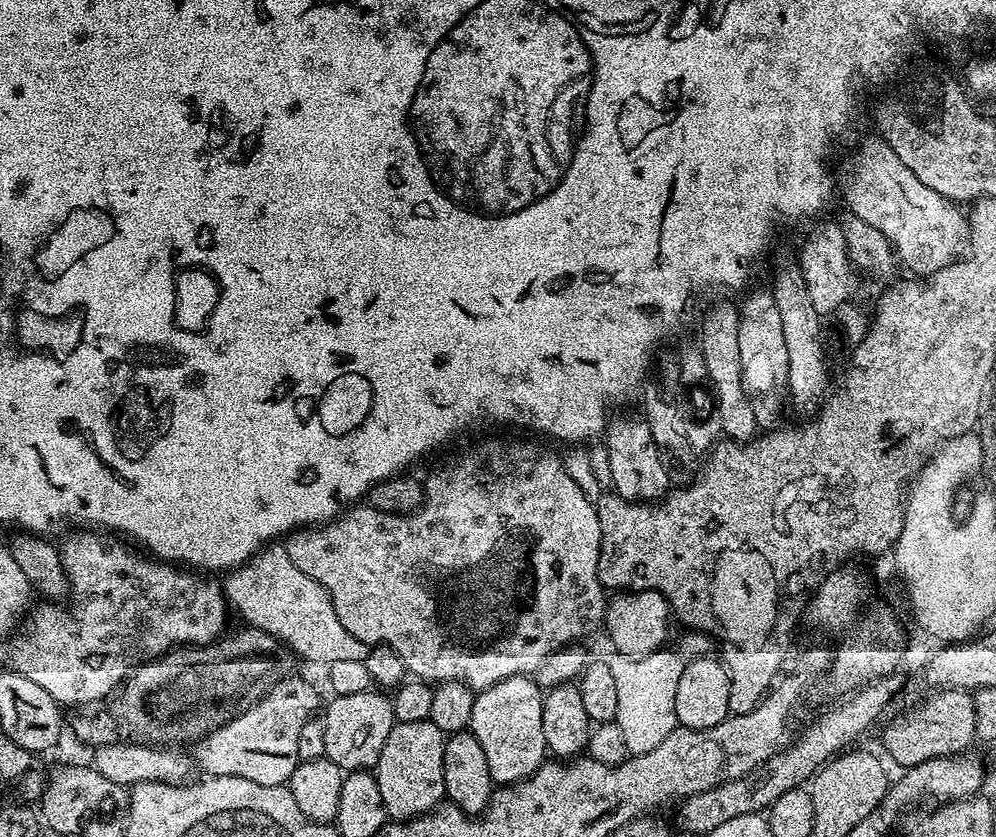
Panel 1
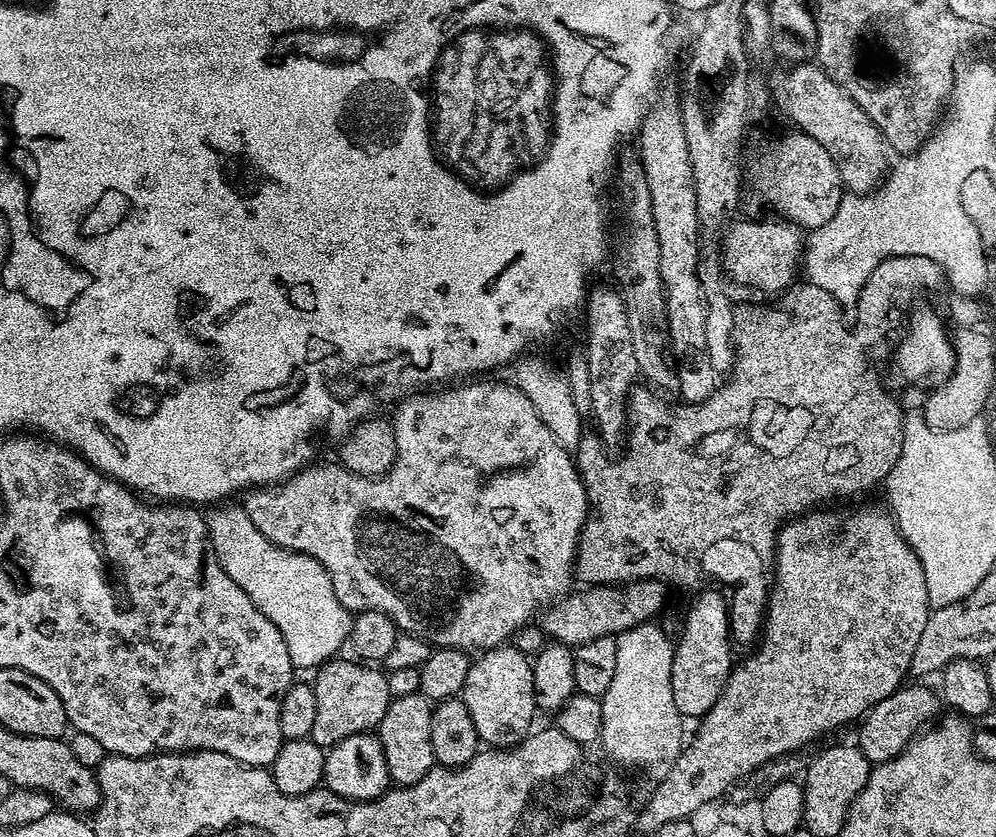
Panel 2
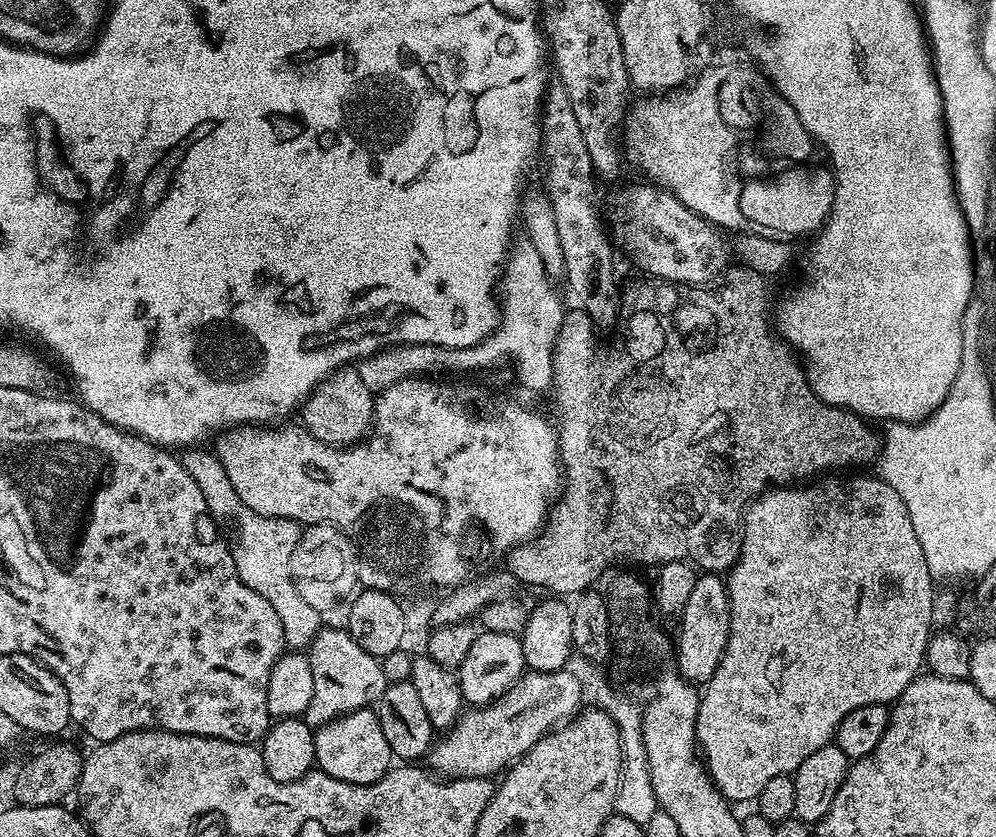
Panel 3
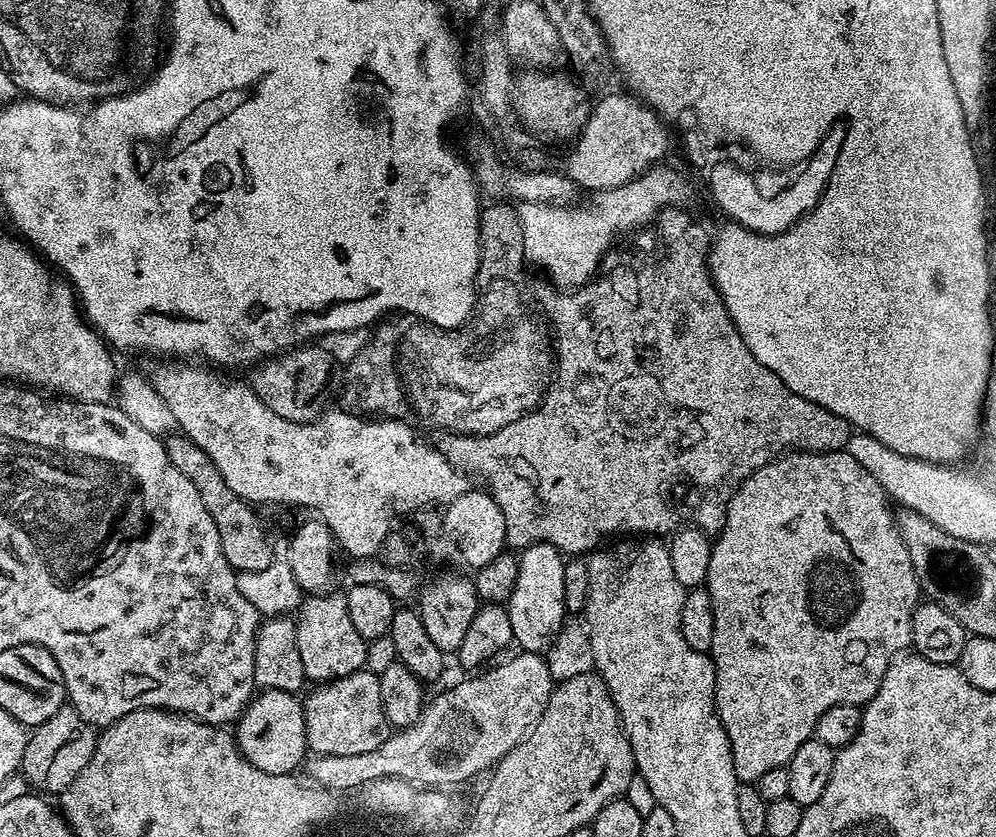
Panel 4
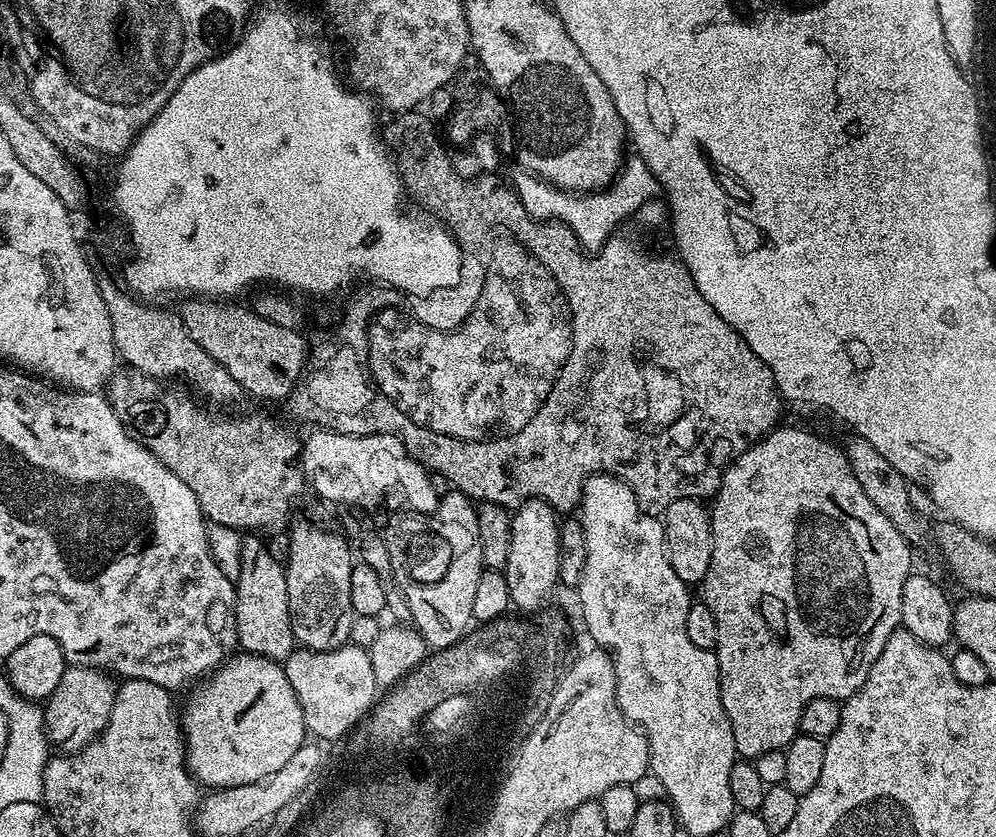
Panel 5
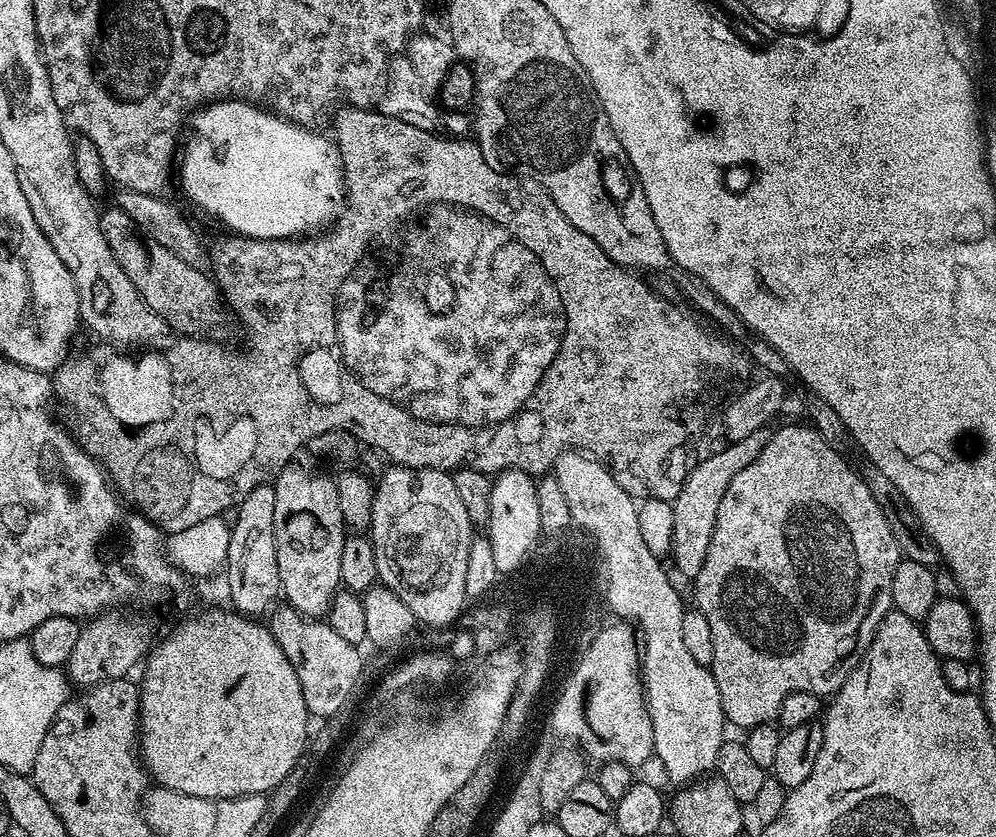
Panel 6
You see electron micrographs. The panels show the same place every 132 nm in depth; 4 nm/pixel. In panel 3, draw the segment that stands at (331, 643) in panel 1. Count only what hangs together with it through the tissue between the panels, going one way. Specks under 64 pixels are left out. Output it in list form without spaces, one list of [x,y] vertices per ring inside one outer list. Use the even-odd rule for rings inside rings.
[[[194,446],[187,449],[182,456],[184,468],[194,478],[198,490],[202,490],[202,498],[206,498],[212,519],[221,525],[229,524],[232,527],[230,547],[238,578],[242,578],[242,582],[250,586],[254,594],[262,594],[262,598],[274,606],[278,619],[282,621],[285,645],[292,650],[307,649],[313,638],[320,633],[322,613],[302,600],[288,573],[290,556],[301,536],[301,524],[296,520],[266,518],[262,514],[254,514],[254,510],[250,510],[250,506],[246,506],[242,498],[234,494],[234,486],[230,486],[230,478],[226,478],[226,470],[219,458],[211,451],[202,451],[204,450]]]

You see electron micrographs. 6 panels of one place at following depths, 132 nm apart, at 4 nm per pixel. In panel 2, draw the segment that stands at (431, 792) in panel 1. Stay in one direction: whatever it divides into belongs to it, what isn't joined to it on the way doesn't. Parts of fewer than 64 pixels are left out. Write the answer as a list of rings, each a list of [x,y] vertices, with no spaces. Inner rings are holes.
[[[419,692],[398,696],[388,701],[388,709],[378,729],[380,745],[386,754],[386,770],[393,785],[418,782],[436,764],[430,746],[430,718],[433,705]]]

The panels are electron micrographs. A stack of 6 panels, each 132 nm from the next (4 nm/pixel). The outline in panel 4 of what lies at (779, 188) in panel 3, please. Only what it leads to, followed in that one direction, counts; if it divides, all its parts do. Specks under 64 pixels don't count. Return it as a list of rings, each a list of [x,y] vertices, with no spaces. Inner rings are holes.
[[[843,123],[833,124],[832,129],[821,138],[820,145],[812,153],[810,159],[801,167],[802,172],[788,189],[772,196],[765,196],[758,188],[750,172],[736,167],[729,161],[722,160],[716,163],[710,170],[708,182],[710,192],[716,200],[719,208],[728,215],[733,222],[742,225],[752,232],[762,233],[764,236],[776,236],[785,232],[797,223],[806,213],[814,208],[821,200],[837,165],[841,147],[844,145],[846,128]]]

